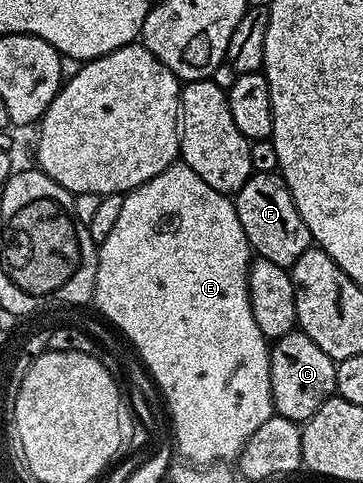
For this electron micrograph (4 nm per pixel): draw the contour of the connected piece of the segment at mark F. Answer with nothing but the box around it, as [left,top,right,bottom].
[233,172,313,269]

